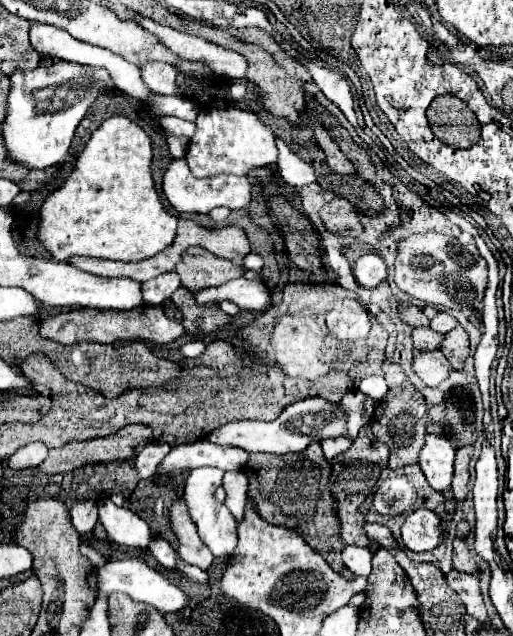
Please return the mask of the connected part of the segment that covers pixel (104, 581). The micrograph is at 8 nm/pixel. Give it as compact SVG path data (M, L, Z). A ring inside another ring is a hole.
M128 558L128 560L116 560L116 562L108 562L104 568L100 568L98 572L98 590L112 594L112 592L124 592L130 598L134 598L136 602L144 602L144 604L152 604L160 614L170 614L170 612L180 612L186 604L188 604L188 596L174 584L170 584L162 574L158 574L156 570L148 568L148 564L140 558Z

